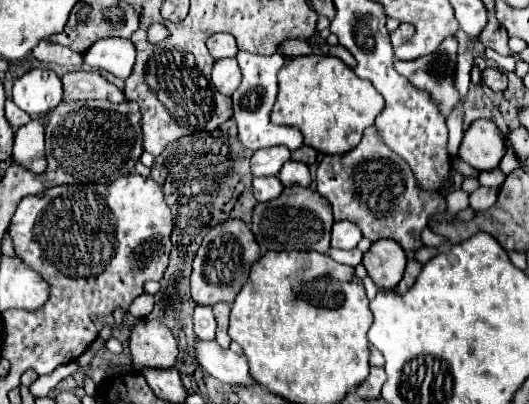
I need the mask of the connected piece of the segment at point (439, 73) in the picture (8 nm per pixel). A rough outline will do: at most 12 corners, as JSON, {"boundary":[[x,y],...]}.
{"boundary":[[456,38],[394,70],[438,100],[444,118],[458,106]]}

